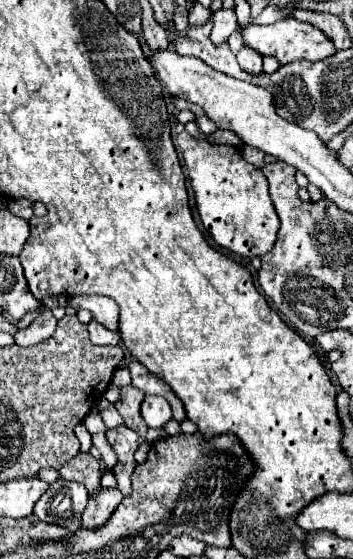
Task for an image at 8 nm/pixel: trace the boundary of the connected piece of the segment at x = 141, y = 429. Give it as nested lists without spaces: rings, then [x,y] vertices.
[[[125,386],[125,388],[121,388],[121,400],[115,404],[115,408],[123,416],[125,426],[131,428],[131,430],[135,430],[135,432],[139,432],[139,436],[145,438],[147,424],[141,418],[141,412],[139,412],[143,398],[145,398],[145,392],[141,392],[135,386]]]

